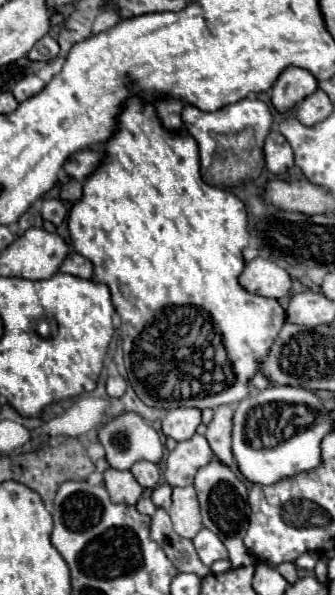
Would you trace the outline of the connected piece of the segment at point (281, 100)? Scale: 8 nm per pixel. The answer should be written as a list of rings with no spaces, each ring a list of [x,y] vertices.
[[[290,66],[278,76],[276,84],[272,86],[272,104],[280,114],[284,114],[292,110],[298,102],[302,102],[306,96],[314,94],[316,88],[318,82],[308,70]]]

